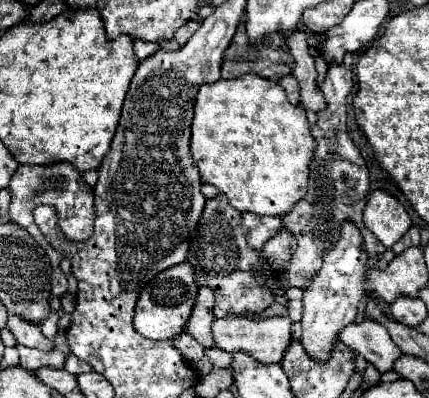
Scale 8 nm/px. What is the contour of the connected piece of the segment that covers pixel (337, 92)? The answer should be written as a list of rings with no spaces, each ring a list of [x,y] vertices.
[[[345,54],[341,64],[335,62],[329,64],[325,82],[321,86],[325,102],[329,106],[327,110],[317,114],[319,120],[315,124],[315,130],[311,130],[313,138],[317,140],[317,150],[315,158],[309,164],[311,176],[309,176],[307,196],[291,210],[291,214],[283,216],[283,226],[287,226],[297,238],[297,250],[291,256],[287,268],[289,284],[297,288],[303,288],[305,282],[321,268],[323,252],[335,244],[335,240],[339,238],[339,228],[345,220],[353,220],[359,226],[369,256],[383,254],[387,250],[363,226],[363,208],[367,204],[367,192],[369,192],[369,172],[359,150],[353,146],[351,138],[347,136],[347,96],[351,88],[353,88],[353,54]]]

